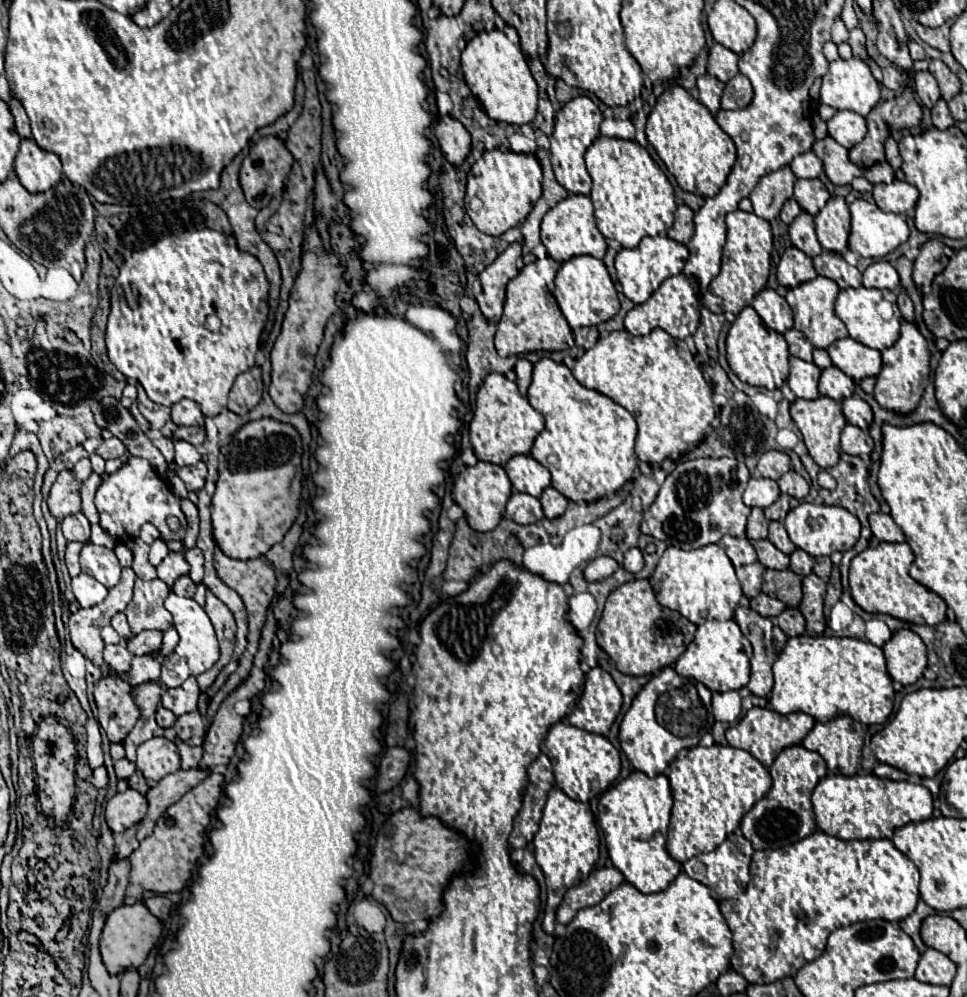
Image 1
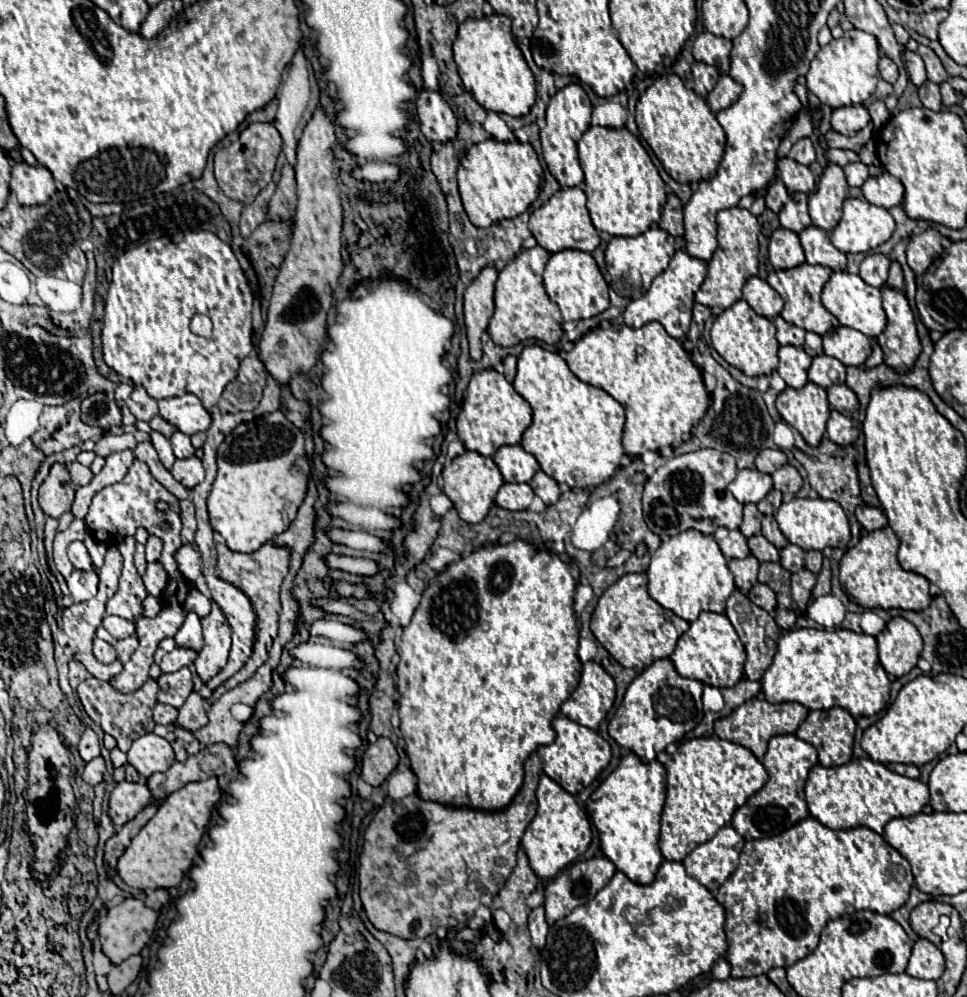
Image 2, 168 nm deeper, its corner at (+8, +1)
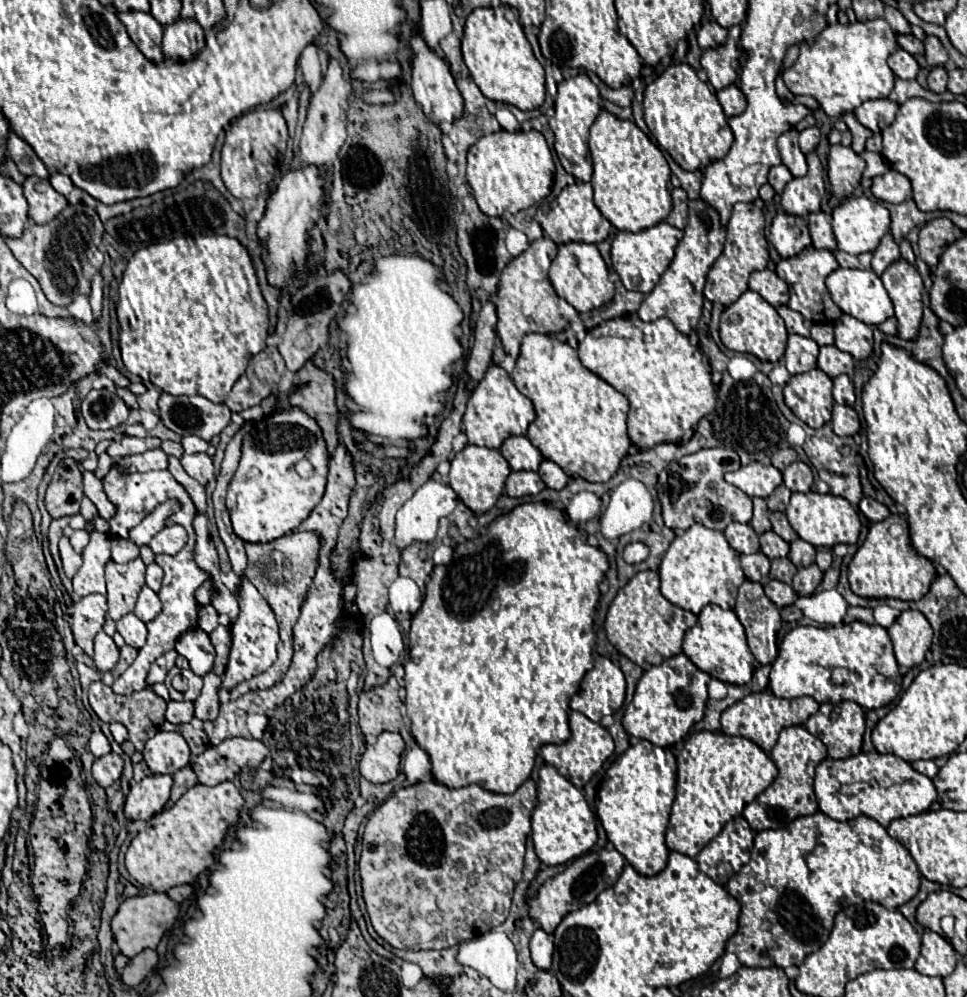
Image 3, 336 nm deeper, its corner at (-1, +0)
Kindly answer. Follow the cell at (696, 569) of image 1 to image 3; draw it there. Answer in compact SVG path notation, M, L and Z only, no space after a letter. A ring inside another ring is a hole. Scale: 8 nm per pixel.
M702 524L690 526L686 532L678 534L672 540L670 548L662 558L658 574L662 596L674 606L690 610L692 614L700 614L700 610L708 604L716 604L724 610L732 608L738 588L746 580L738 556L726 542L724 534L718 530L710 530Z

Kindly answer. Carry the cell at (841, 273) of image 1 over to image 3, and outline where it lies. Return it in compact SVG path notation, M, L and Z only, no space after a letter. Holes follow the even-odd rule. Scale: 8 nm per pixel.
M824 212L810 214L806 218L806 222L808 222L808 228L810 228L814 248L830 250L830 252L834 252L838 248L834 232L832 232L832 218L828 214L824 214Z

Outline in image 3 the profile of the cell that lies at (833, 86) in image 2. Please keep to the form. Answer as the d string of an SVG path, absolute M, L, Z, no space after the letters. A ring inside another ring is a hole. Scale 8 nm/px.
M886 20L868 24L828 26L812 46L800 46L798 62L784 72L784 84L792 94L806 94L820 102L822 110L836 118L852 112L866 100L886 98L894 88L894 72L886 60L896 50L896 36Z

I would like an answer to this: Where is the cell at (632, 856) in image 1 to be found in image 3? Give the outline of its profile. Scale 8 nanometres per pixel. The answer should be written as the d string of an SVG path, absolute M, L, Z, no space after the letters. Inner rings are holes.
M638 740L638 742L632 742L632 746L608 768L606 778L600 786L598 800L596 800L596 814L608 834L608 840L628 860L628 864L634 870L638 870L638 874L642 876L654 876L666 868L670 850L666 848L664 832L666 832L670 808L674 802L674 784L676 784L676 758L664 748L658 748L658 756L656 756L654 746L650 742Z

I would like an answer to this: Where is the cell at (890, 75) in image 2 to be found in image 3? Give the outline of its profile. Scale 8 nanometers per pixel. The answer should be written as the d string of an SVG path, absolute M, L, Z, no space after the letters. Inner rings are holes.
M896 50L894 54L890 54L888 66L902 80L914 80L916 74L918 74L916 58L912 54L908 54L906 50Z

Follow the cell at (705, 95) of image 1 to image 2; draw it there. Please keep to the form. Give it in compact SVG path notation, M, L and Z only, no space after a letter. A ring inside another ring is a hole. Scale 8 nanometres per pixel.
M695 61L691 65L691 71L693 71L693 81L695 81L695 93L701 95L701 97L707 97L709 91L715 87L717 79L719 79L717 67Z

